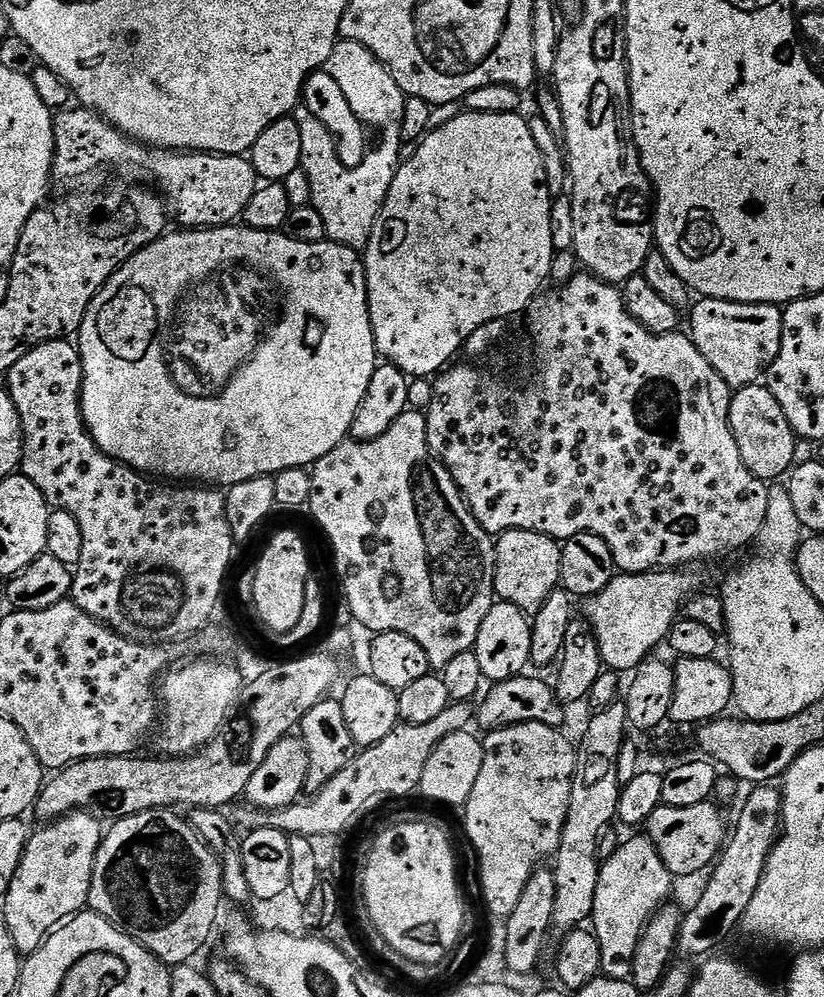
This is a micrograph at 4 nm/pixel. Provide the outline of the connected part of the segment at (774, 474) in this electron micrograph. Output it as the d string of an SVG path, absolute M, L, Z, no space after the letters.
M763 383L741 388L733 395L728 421L734 442L738 442L738 454L742 454L742 462L746 462L750 474L765 482L776 482L789 475L790 469L796 464L794 450L798 437L790 422L786 422L786 414L782 414L778 398L774 398Z

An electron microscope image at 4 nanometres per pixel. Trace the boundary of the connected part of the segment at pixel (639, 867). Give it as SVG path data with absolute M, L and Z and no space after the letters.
M644 834L633 840L625 839L616 847L614 854L601 863L590 930L598 938L598 946L602 950L600 971L608 979L628 980L631 977L632 962L644 929L666 904L667 896L672 892L672 883L672 872L666 868L666 862L662 862L658 850Z

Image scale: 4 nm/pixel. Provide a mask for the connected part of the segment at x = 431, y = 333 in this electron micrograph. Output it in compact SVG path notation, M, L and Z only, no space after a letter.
M467 110L461 111L458 118L454 118L450 122L446 122L446 126L438 126L431 129L428 135L423 140L415 145L412 157L405 159L401 163L400 169L394 174L394 182L390 186L390 194L386 194L386 202L380 211L378 222L372 231L372 237L368 243L368 247L363 249L362 259L364 261L364 273L366 274L366 286L368 287L368 309L370 310L370 326L374 330L374 342L376 343L376 351L387 363L393 364L398 370L402 370L409 378L432 378L441 370L447 369L449 365L457 359L456 355L460 352L460 347L467 342L468 339L475 337L482 330L482 326L486 326L495 320L507 321L508 316L516 316L525 311L528 305L541 295L544 283L547 282L548 276L553 275L554 272L554 249L552 246L552 239L550 238L550 218L552 217L552 202L553 194L548 188L548 179L546 178L546 166L542 158L542 150L538 150L534 138L530 134L530 126L528 120L523 117L520 112L511 112L510 114L482 114L481 112L469 112Z

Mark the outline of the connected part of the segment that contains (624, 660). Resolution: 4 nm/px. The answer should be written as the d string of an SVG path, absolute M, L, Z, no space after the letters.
M657 570L654 572L637 572L635 574L618 574L597 596L589 596L583 601L582 616L588 621L601 651L603 667L617 674L631 674L642 661L649 659L659 644L668 639L668 632L673 622L681 615L688 603L688 597L697 591L696 580L688 570Z

